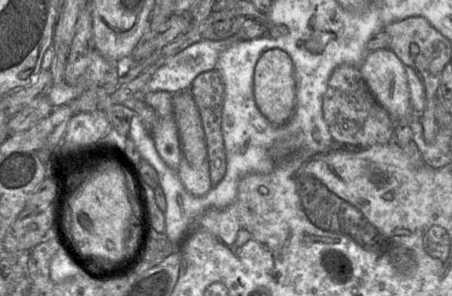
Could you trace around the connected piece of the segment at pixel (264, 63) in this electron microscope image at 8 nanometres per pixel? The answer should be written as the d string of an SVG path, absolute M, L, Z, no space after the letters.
M278 48L262 53L254 71L254 97L257 107L271 123L284 124L291 118L296 107L296 80L288 53Z

